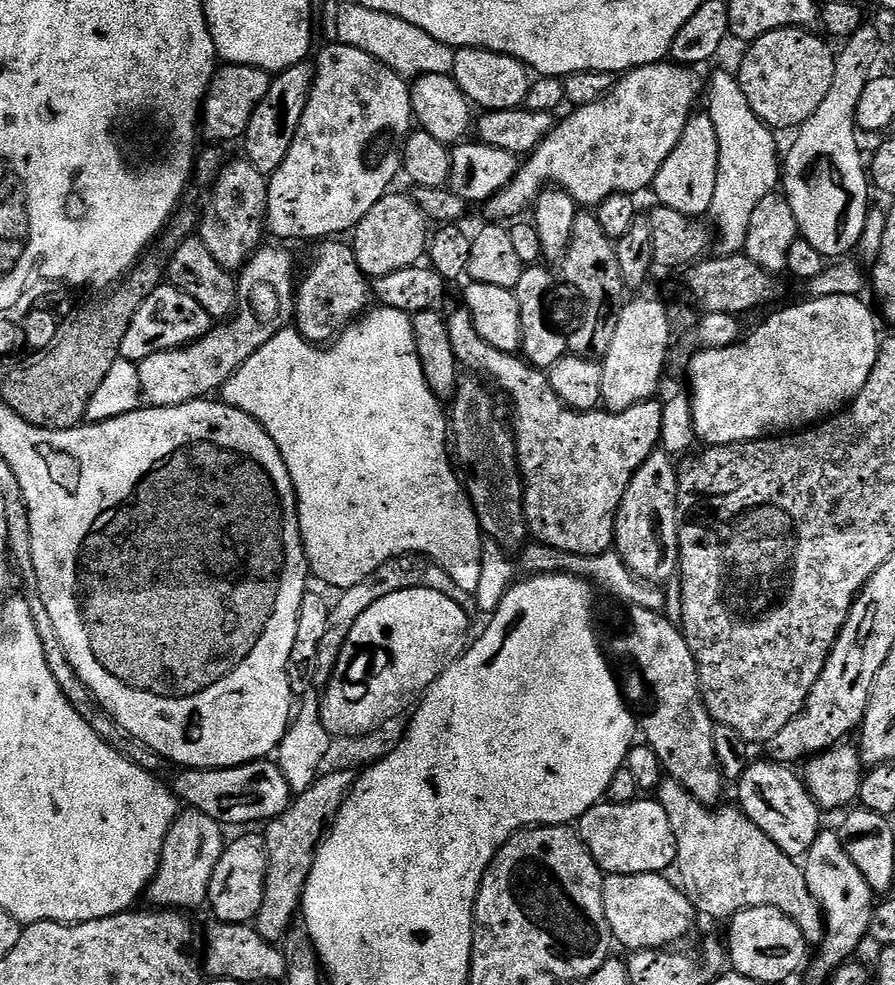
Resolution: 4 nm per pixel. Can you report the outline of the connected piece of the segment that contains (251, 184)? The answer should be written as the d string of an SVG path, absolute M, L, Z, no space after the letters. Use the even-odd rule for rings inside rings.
M246 158L225 163L211 181L212 197L204 212L198 237L214 256L214 261L229 270L241 269L266 236L268 214L268 181Z

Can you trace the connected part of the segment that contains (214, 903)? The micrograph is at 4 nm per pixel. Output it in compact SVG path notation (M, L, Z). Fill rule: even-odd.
M259 833L244 834L225 845L222 858L215 867L214 875L208 887L208 906L211 906L219 923L251 923L261 909L262 894L265 893L264 838Z

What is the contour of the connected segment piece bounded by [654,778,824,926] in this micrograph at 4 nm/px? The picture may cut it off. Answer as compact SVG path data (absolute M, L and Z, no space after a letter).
M664 778L654 792L662 810L666 810L666 818L670 818L670 830L674 830L676 839L675 871L680 871L679 887L688 897L692 907L701 917L713 916L716 920L727 921L736 913L747 908L770 906L782 910L793 922L801 926L808 924L824 924L824 913L820 911L814 894L810 894L808 883L804 877L804 869L793 857L786 853L739 807L709 806L698 802L677 780Z

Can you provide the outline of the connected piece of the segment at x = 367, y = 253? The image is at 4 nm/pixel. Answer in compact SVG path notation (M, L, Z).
M389 194L379 200L374 210L370 210L370 214L366 214L366 218L362 218L362 222L356 225L350 247L365 276L375 278L382 274L394 274L394 270L417 267L423 261L420 260L423 256L425 259L430 248L428 228L428 217L411 195Z

